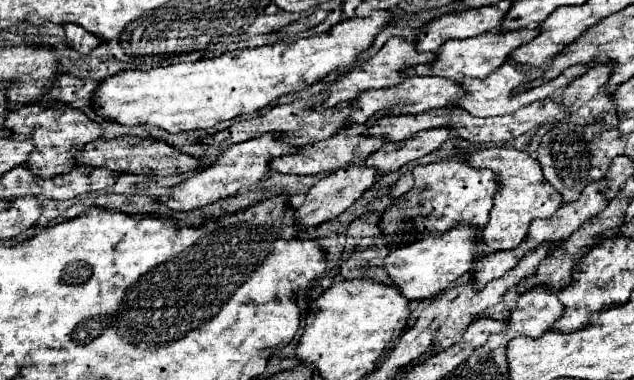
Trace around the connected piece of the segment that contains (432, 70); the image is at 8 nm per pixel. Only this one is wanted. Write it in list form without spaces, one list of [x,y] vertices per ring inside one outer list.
[[[534,28],[534,30],[500,30],[500,32],[484,32],[484,34],[468,38],[468,40],[448,40],[448,44],[444,44],[438,50],[440,60],[436,60],[436,64],[428,64],[428,66],[424,64],[420,68],[412,68],[412,72],[408,72],[408,74],[410,76],[442,76],[442,78],[452,78],[456,82],[460,82],[462,78],[484,78],[484,76],[490,76],[494,70],[498,70],[518,46],[528,44],[538,34],[540,34],[538,28]]]

